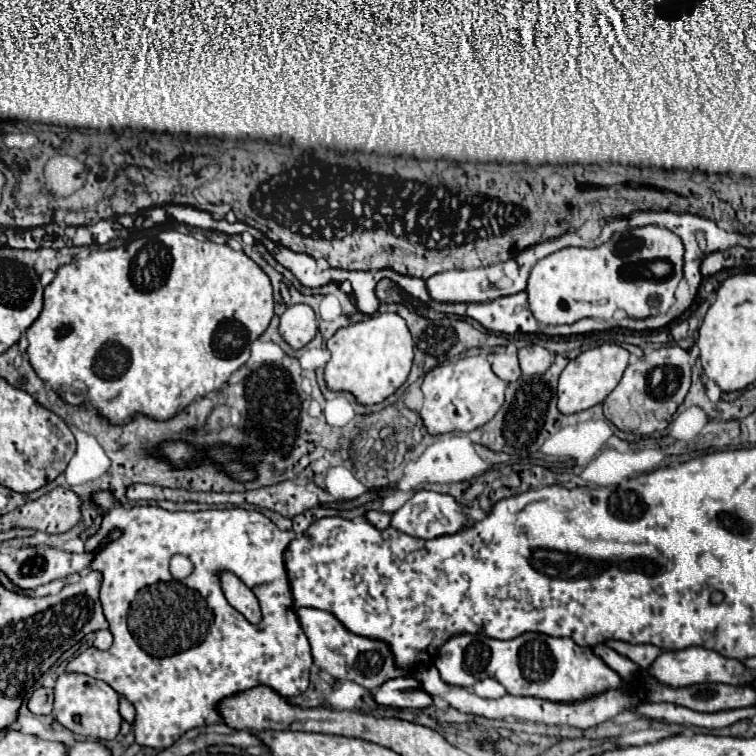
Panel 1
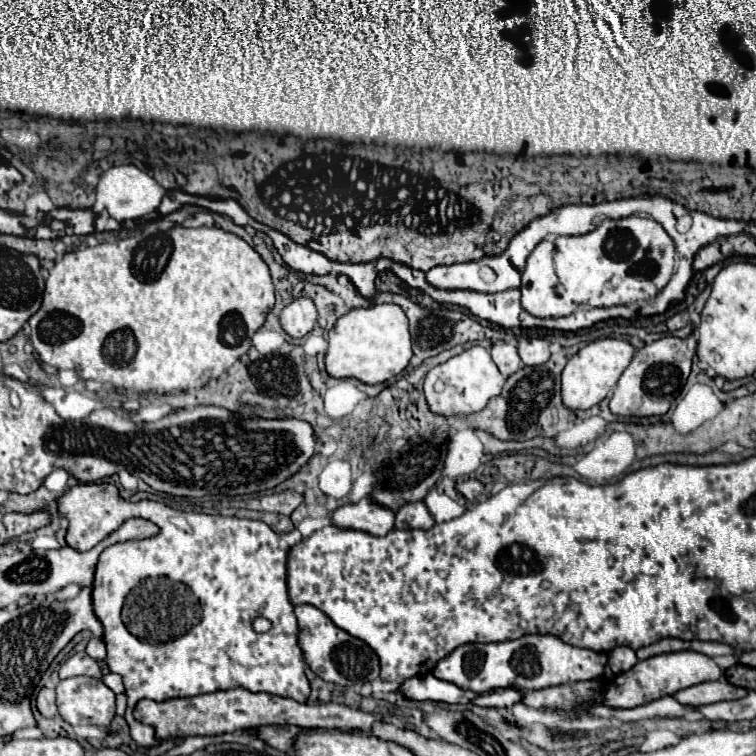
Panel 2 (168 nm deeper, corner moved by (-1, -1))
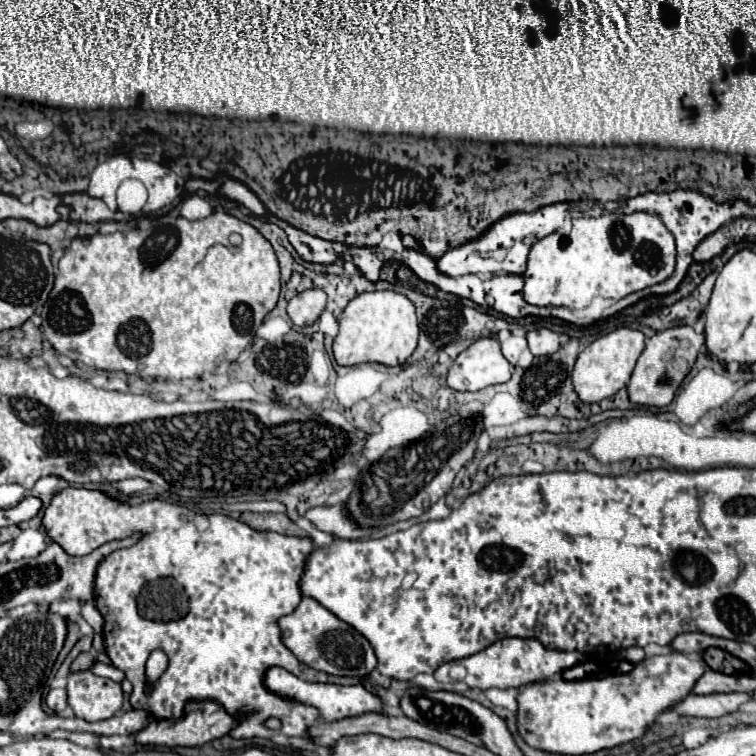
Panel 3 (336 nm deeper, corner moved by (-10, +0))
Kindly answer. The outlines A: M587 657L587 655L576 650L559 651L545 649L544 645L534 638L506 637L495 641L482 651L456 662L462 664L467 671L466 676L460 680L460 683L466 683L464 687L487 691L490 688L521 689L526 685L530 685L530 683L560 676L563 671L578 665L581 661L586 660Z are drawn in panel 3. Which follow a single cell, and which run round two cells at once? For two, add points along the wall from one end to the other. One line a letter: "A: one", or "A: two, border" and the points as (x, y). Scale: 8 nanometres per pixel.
A: one

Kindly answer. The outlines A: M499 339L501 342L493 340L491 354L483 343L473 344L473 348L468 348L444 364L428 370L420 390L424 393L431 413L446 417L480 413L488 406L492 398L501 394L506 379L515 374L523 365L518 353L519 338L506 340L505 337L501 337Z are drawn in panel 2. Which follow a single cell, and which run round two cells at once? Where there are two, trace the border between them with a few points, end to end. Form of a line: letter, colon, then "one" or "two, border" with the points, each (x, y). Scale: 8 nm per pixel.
A: two, border (491, 354), (490, 358), (505, 379)

